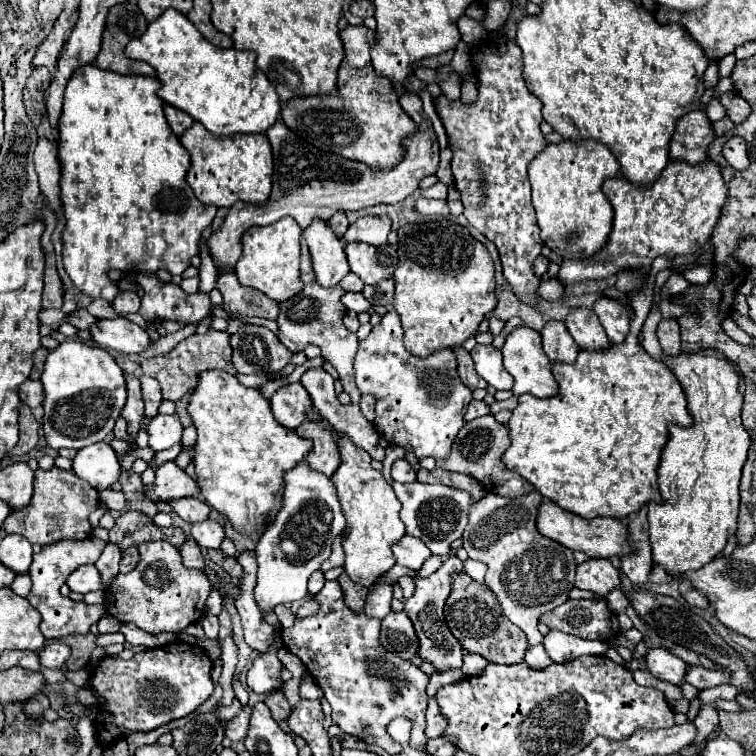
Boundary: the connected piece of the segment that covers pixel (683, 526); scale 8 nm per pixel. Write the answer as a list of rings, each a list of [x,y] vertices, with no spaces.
[[[705,349],[695,355],[681,353],[679,357],[665,357],[665,363],[681,381],[689,401],[689,413],[695,421],[687,429],[677,425],[669,427],[669,441],[659,467],[663,503],[649,503],[653,565],[677,577],[713,561],[721,555],[729,537],[735,535],[739,481],[751,437],[741,423],[745,379],[737,365],[715,349]]]

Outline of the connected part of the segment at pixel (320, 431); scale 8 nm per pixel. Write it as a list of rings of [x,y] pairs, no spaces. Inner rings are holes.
[[[303,421],[295,429],[301,437],[313,439],[313,449],[305,457],[311,469],[325,473],[331,477],[337,471],[337,465],[341,465],[341,455],[337,449],[337,431],[329,425],[329,421]]]

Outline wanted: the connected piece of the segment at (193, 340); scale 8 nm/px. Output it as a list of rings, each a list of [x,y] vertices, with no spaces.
[[[209,329],[205,335],[191,335],[185,341],[181,341],[171,353],[161,355],[161,357],[153,357],[153,359],[145,359],[141,363],[143,375],[149,375],[153,379],[159,381],[161,391],[163,391],[163,399],[169,401],[177,401],[183,395],[191,393],[197,387],[199,381],[199,373],[207,371],[207,369],[223,369],[231,375],[235,375],[237,371],[233,369],[231,363],[231,345],[229,345],[229,333],[225,331],[215,331]]]

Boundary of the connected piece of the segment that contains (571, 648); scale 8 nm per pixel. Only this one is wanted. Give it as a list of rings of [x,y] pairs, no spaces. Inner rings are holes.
[[[549,631],[543,637],[543,647],[553,663],[567,663],[581,655],[605,655],[609,643],[605,641],[585,641],[581,637],[573,637],[561,631]]]

